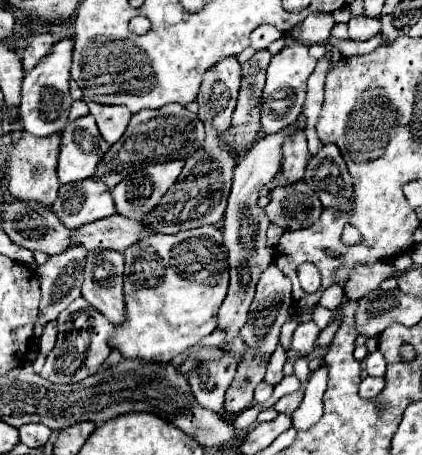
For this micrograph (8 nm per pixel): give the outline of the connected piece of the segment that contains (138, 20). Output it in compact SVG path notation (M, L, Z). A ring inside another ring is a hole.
M137 16L130 21L129 29L136 35L143 35L151 29L151 23L147 18Z

